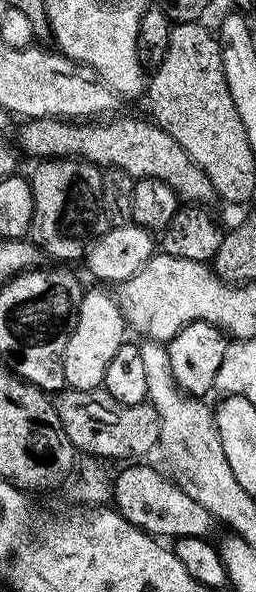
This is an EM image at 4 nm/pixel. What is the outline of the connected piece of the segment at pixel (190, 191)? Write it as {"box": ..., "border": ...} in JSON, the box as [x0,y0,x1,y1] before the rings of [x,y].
{"box":[20,117,215,203],"border":[[[39,117],[24,122],[21,129],[20,148],[36,159],[76,159],[88,161],[90,165],[102,170],[118,169],[127,171],[132,177],[150,177],[167,183],[177,192],[178,198],[185,203],[209,203],[215,194],[211,179],[196,165],[152,120],[140,121],[137,117],[117,117],[97,119],[92,123],[74,123],[69,119]]]}

